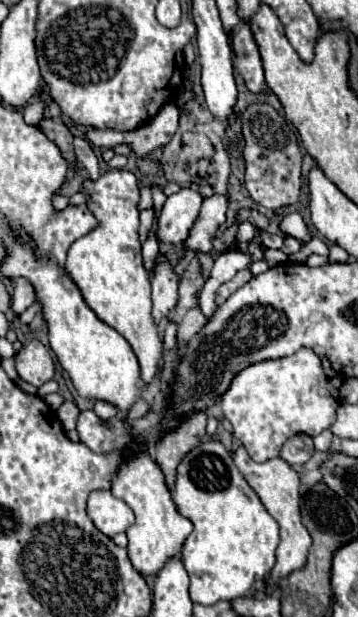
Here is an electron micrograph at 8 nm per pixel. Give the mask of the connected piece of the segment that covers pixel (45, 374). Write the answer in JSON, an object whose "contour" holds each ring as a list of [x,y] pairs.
{"contour":[[[34,339],[16,355],[16,371],[22,381],[40,387],[54,377],[54,363],[48,349]]]}

